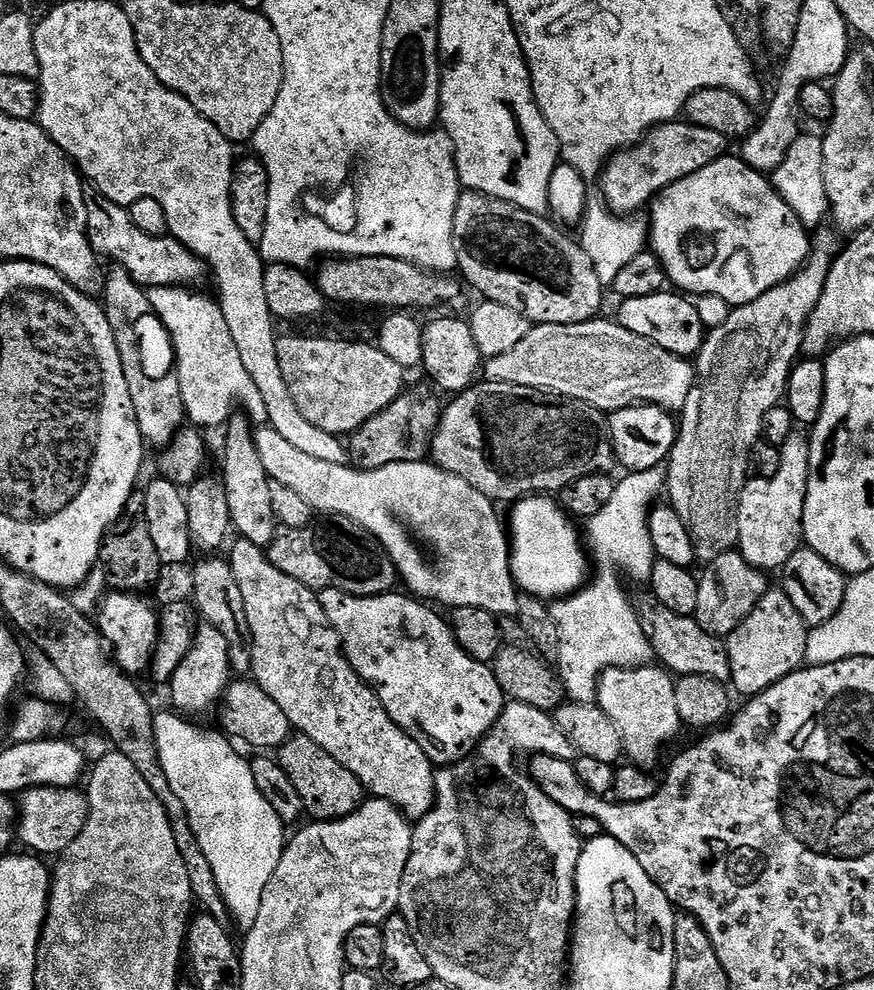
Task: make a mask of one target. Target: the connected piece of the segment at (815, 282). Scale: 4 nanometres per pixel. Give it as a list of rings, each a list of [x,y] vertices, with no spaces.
[[[828,226],[821,227],[812,240],[808,261],[794,276],[762,294],[762,298],[733,307],[730,318],[726,318],[722,326],[711,329],[704,337],[704,345],[694,360],[696,386],[692,388],[679,417],[678,439],[672,455],[666,461],[666,496],[672,499],[669,500],[670,506],[678,518],[682,518],[694,542],[697,561],[717,560],[738,545],[740,495],[750,479],[752,451],[756,444],[761,443],[766,414],[770,414],[770,410],[785,399],[788,379],[802,356],[808,320],[818,306],[818,298],[822,298],[826,278],[841,247],[842,240]]]

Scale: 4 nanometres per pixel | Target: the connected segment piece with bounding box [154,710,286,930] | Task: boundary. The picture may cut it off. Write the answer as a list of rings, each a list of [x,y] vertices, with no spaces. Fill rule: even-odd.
[[[157,711],[154,722],[156,749],[166,782],[186,806],[190,827],[214,870],[231,919],[240,923],[241,929],[250,929],[258,922],[262,894],[266,894],[266,886],[274,878],[278,862],[282,862],[286,826],[274,806],[266,802],[262,790],[258,790],[251,763],[236,753],[237,745],[227,735],[203,732],[188,721],[191,719],[167,711]]]

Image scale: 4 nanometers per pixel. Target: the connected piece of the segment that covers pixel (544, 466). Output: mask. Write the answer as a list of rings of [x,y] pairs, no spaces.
[[[493,380],[483,382],[484,384],[480,383],[473,383],[472,387],[466,391],[455,393],[449,399],[452,401],[449,404],[445,403],[443,405],[440,413],[440,425],[436,427],[436,433],[432,439],[430,460],[431,463],[444,472],[449,472],[466,482],[470,482],[470,486],[474,486],[474,490],[486,494],[486,498],[490,498],[494,502],[501,502],[500,500],[515,502],[517,500],[524,500],[528,496],[559,494],[564,488],[571,486],[574,482],[578,482],[580,478],[600,473],[608,474],[613,471],[611,468],[615,469],[617,467],[616,454],[612,445],[612,439],[610,438],[610,430],[608,429],[608,416],[598,411],[594,406],[590,406],[581,400],[569,400],[551,392],[539,392],[537,388],[531,388],[530,386],[514,386],[513,384],[494,382]]]

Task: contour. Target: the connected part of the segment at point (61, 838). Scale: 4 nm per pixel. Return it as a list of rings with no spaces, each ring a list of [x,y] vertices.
[[[32,786],[18,796],[18,840],[25,844],[27,851],[32,854],[39,854],[41,857],[59,857],[82,834],[82,830],[88,821],[88,798],[79,787],[70,788],[49,788],[47,786]]]

